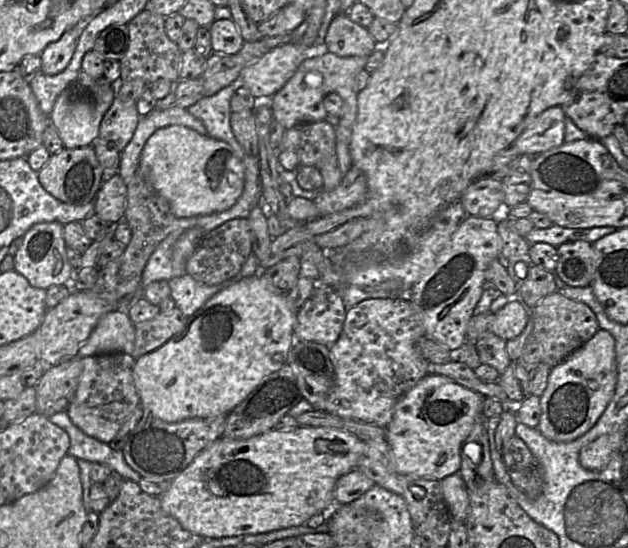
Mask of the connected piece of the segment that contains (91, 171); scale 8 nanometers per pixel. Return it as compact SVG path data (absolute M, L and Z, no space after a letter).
M92 145L68 149L63 147L52 154L37 172L41 186L57 200L71 205L84 205L94 201L103 182L103 171Z

